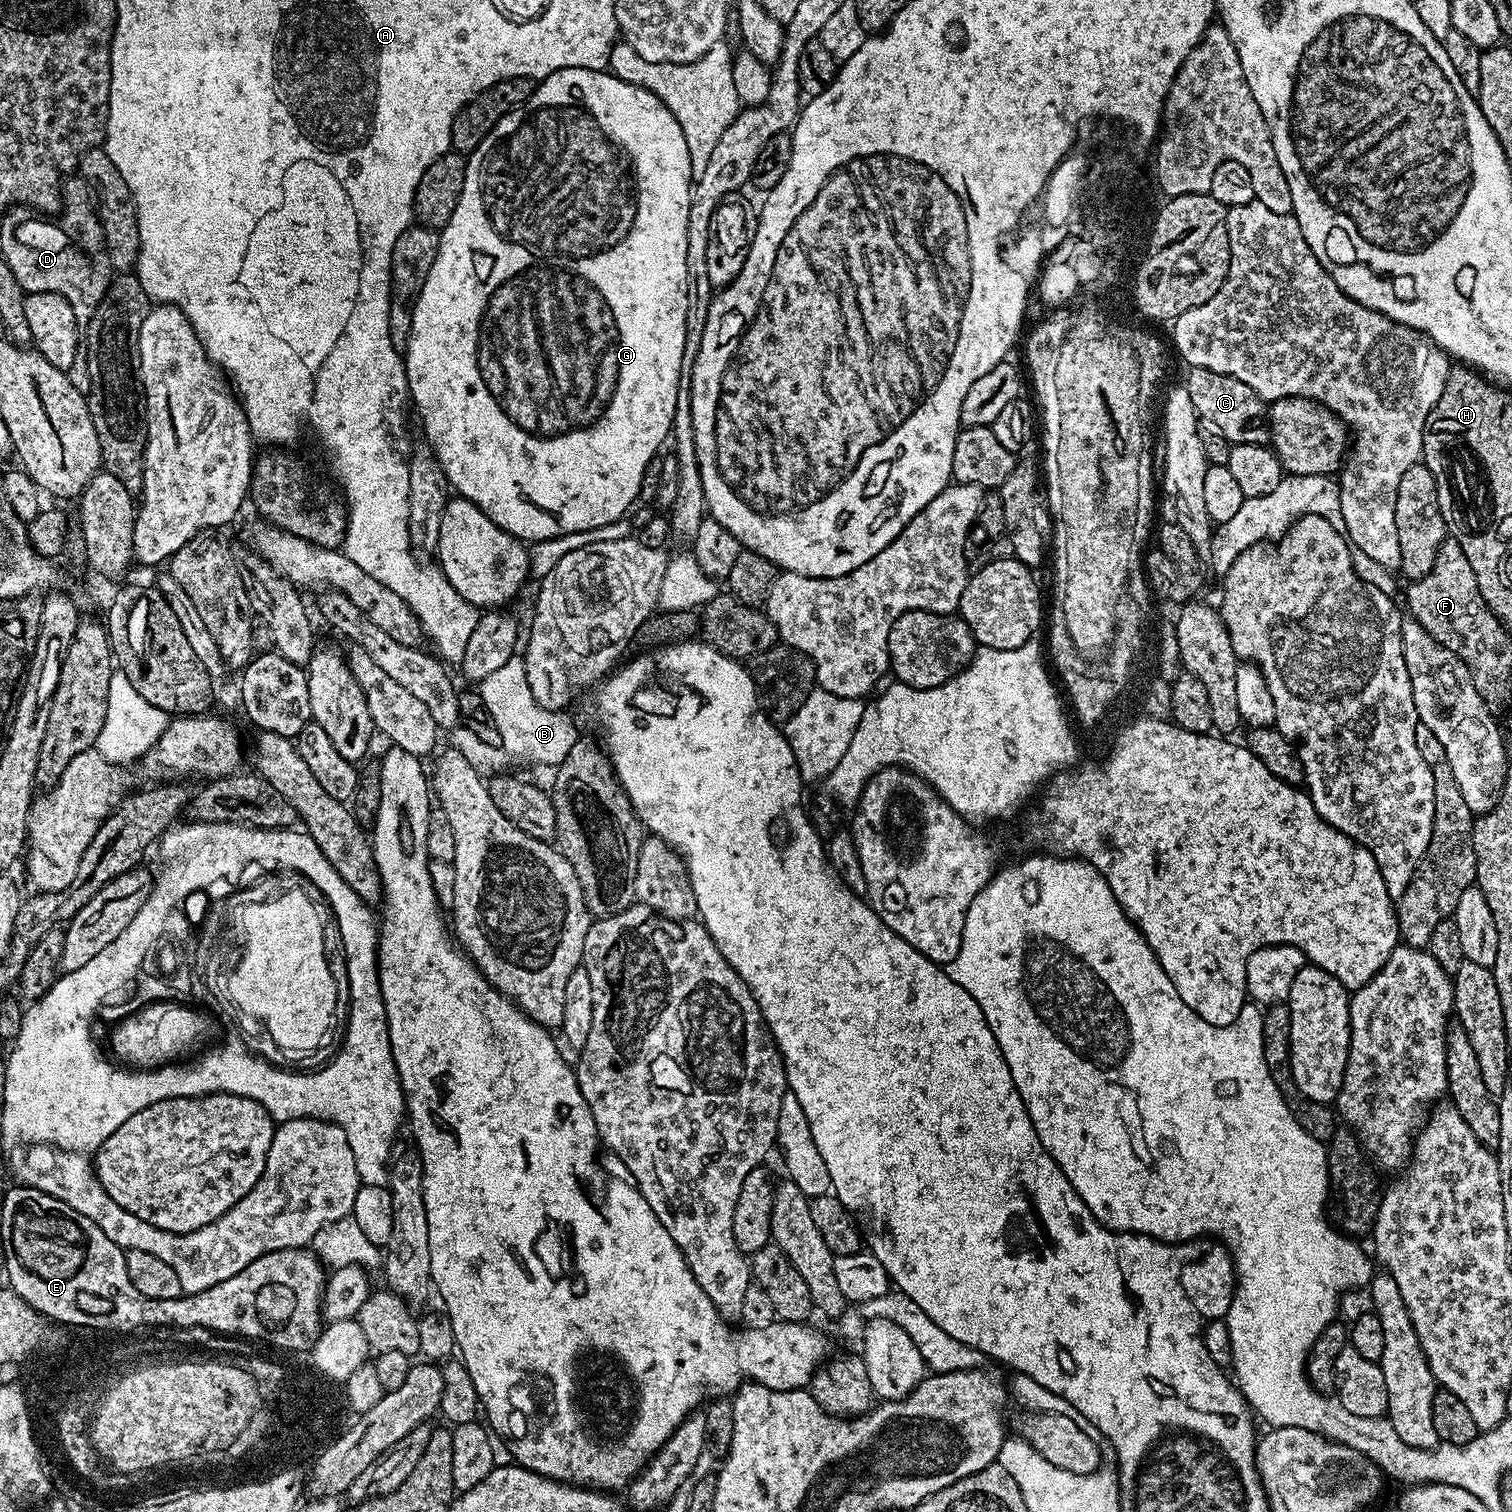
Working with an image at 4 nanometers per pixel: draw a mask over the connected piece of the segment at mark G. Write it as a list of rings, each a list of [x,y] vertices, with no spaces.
[[[563,68],[554,74],[544,77],[532,89],[532,97],[518,110],[506,114],[482,138],[480,145],[473,152],[467,153],[468,165],[464,175],[462,194],[458,198],[458,206],[454,206],[454,214],[450,222],[440,232],[438,254],[434,258],[434,266],[430,266],[430,274],[426,274],[426,282],[422,290],[416,293],[412,305],[412,333],[408,339],[408,347],[403,353],[404,369],[408,379],[408,394],[414,405],[414,412],[420,415],[424,423],[423,439],[431,444],[442,470],[446,474],[449,485],[456,488],[463,499],[474,502],[502,530],[506,530],[521,542],[556,539],[568,532],[590,531],[595,533],[615,520],[620,520],[628,512],[632,503],[637,503],[642,486],[642,474],[646,474],[646,466],[657,459],[660,447],[669,439],[673,420],[676,414],[676,403],[682,389],[680,371],[685,371],[684,347],[686,346],[686,226],[690,218],[692,205],[692,186],[694,177],[690,166],[690,150],[686,150],[686,138],[682,134],[682,126],[678,126],[678,118],[674,118],[671,110],[650,90],[641,84],[631,84],[622,78],[612,75],[611,71],[595,72],[589,68]]]

